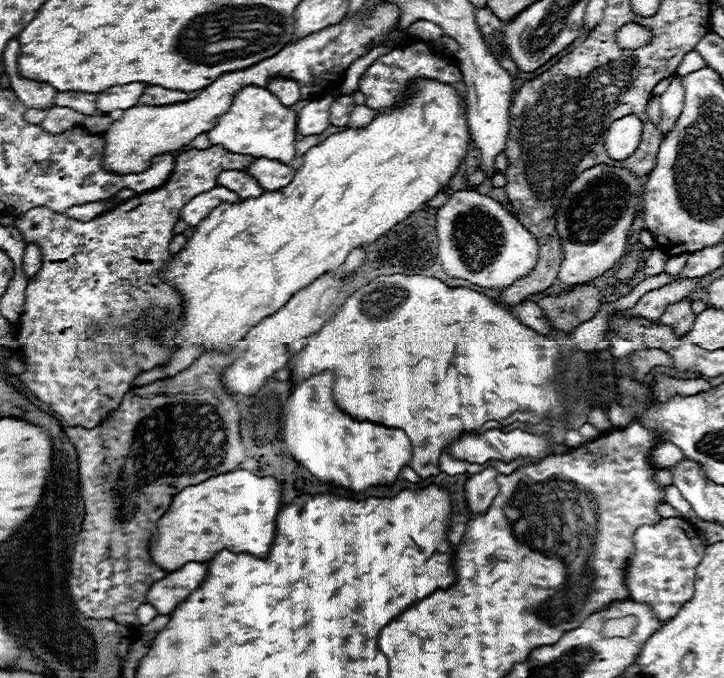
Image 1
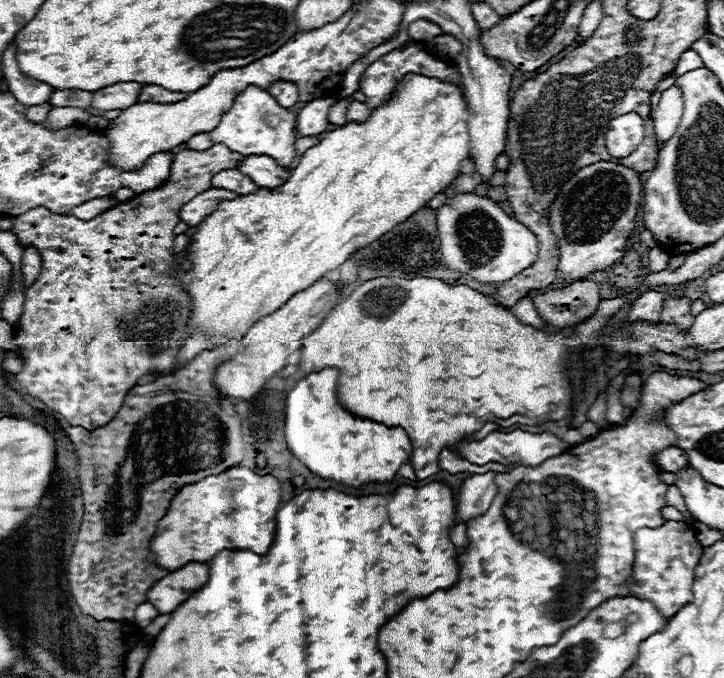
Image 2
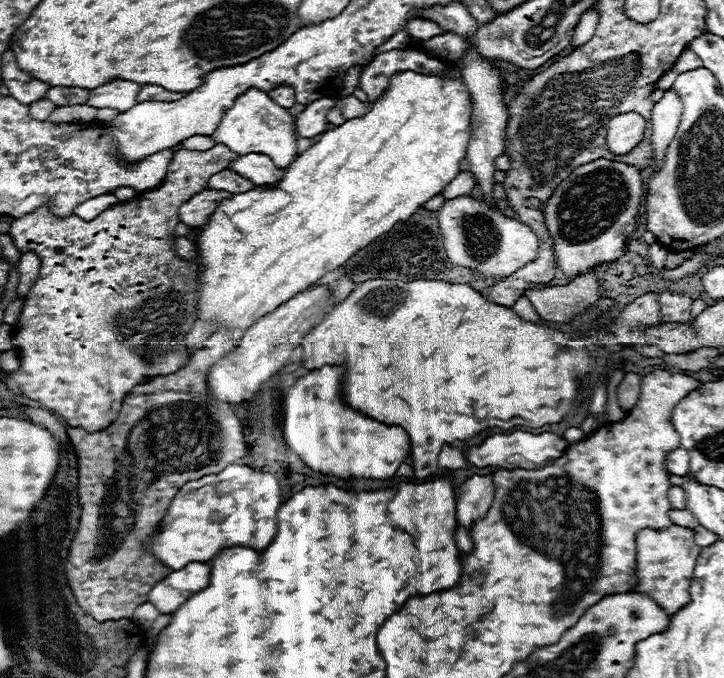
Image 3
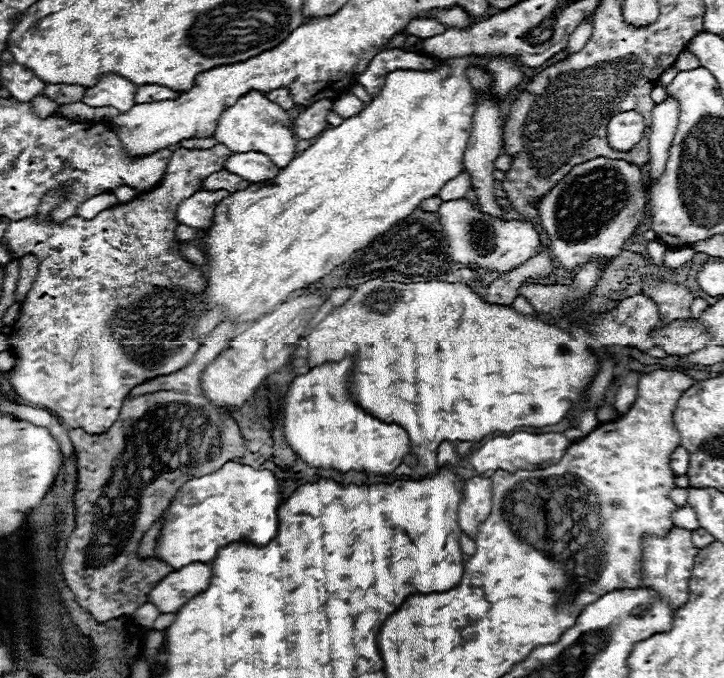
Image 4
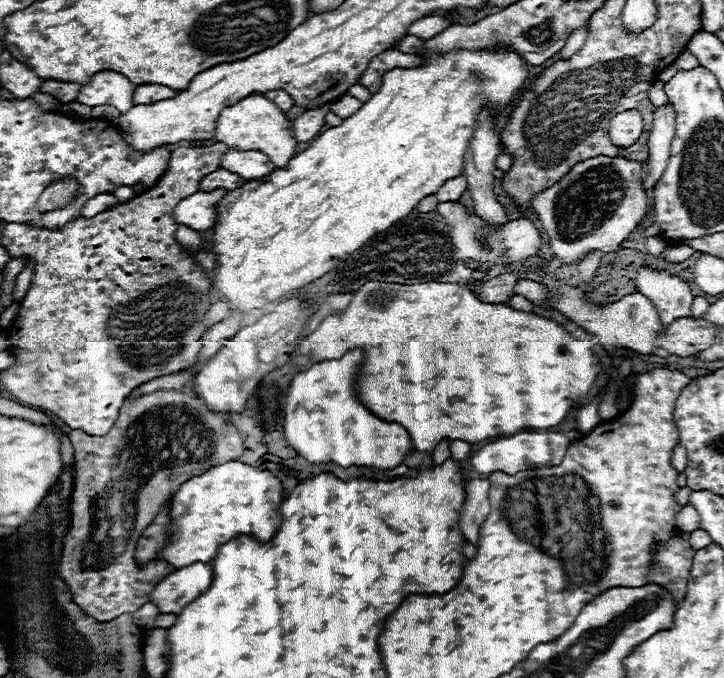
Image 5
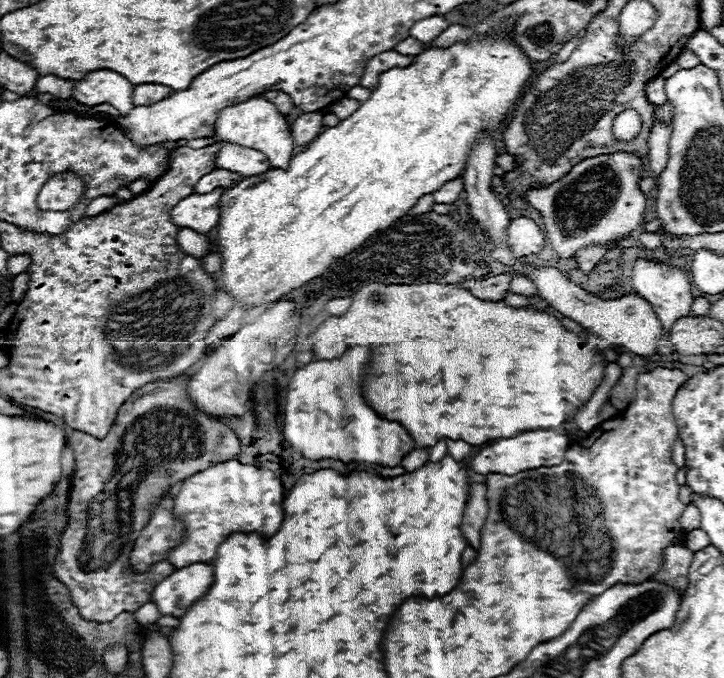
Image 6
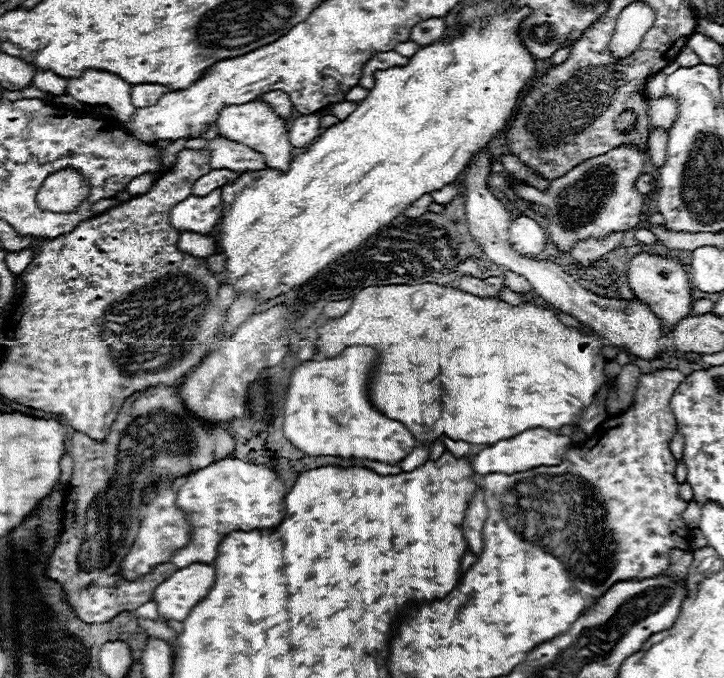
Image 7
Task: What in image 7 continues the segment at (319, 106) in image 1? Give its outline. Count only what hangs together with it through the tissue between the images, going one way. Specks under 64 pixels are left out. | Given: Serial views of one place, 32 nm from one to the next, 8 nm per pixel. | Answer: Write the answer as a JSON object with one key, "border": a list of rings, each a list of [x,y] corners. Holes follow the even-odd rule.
{"border":[[[304,114],[300,118],[296,118],[290,126],[290,140],[292,146],[304,146],[308,142],[312,142],[318,134],[322,132],[320,128],[320,114]],[[294,130],[298,130],[298,138],[294,138]]]}

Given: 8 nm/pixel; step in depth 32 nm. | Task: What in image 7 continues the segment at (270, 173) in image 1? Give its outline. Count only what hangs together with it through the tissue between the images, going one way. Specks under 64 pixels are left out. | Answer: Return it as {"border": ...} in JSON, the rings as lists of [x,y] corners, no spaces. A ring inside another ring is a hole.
{"border":[[[220,136],[210,140],[206,144],[206,148],[212,150],[212,154],[210,154],[212,168],[226,168],[226,170],[234,170],[240,174],[242,172],[258,172],[258,170],[268,168],[266,160],[260,152],[256,152],[248,146],[230,142],[230,140],[220,138]]]}

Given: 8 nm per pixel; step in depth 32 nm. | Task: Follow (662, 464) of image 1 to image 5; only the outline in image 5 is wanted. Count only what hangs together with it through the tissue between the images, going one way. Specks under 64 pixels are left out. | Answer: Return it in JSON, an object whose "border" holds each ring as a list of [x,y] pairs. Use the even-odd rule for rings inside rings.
{"border":[[[678,444],[672,452],[672,466],[678,470],[678,472],[684,472],[686,466],[688,466],[688,456],[686,456],[686,450],[682,444]]]}

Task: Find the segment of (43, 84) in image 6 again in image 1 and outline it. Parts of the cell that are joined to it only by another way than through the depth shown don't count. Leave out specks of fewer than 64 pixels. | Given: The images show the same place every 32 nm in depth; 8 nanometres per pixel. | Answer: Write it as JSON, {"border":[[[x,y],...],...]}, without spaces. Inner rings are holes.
{"border":[[[70,92],[70,94],[56,94],[56,106],[66,106],[66,108],[74,108],[78,112],[82,112],[84,116],[92,116],[98,114],[96,108],[96,94],[88,94],[88,92]]]}

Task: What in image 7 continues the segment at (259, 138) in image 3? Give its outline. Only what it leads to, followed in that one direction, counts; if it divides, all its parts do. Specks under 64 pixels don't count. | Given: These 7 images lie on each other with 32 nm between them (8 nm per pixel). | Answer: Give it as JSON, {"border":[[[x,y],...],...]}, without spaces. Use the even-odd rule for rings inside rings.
{"border":[[[250,100],[246,104],[238,104],[238,106],[226,106],[218,120],[218,134],[232,140],[232,142],[242,142],[246,146],[250,146],[252,150],[258,150],[264,154],[266,158],[266,166],[274,168],[274,170],[288,170],[290,160],[292,160],[292,144],[288,138],[288,128],[286,128],[286,120],[280,118],[270,104],[262,102],[262,100]]]}

